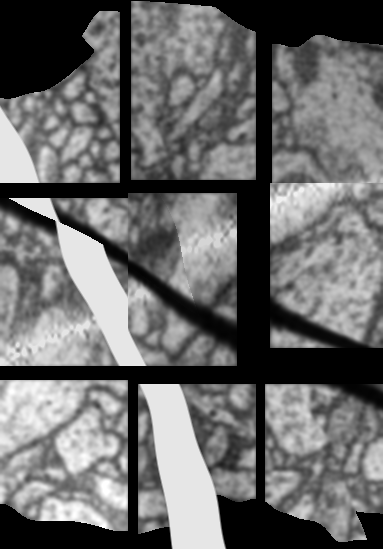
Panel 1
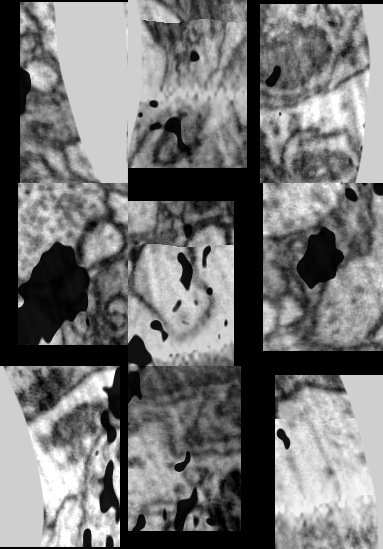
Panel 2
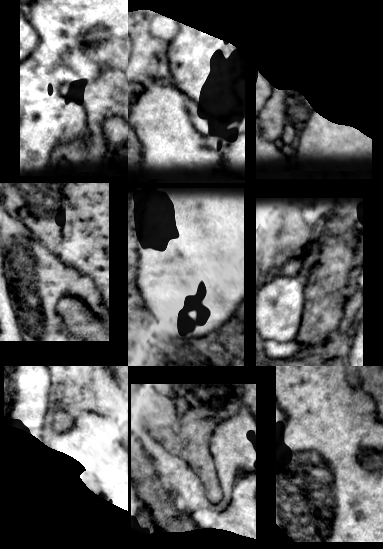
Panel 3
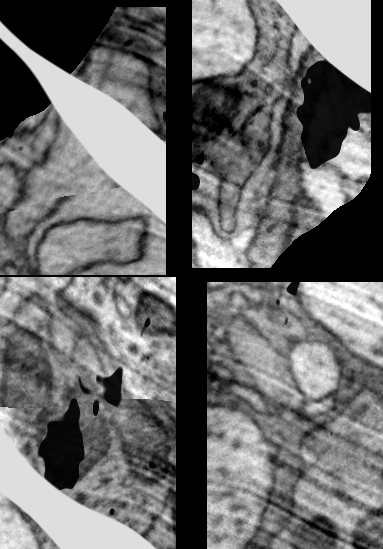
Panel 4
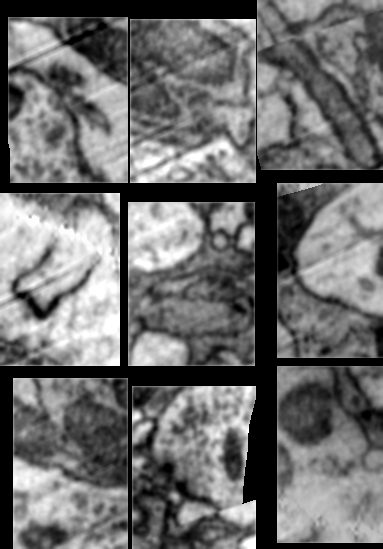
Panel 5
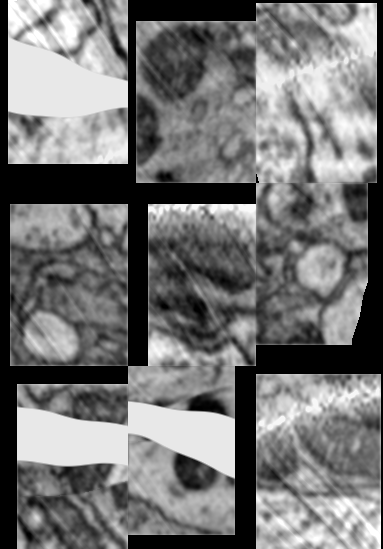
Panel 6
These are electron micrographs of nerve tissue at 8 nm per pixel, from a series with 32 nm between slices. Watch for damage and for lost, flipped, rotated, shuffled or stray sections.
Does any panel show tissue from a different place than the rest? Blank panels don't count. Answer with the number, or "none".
1

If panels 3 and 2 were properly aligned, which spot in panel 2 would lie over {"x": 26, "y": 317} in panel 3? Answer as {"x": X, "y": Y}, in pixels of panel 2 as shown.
{"x": 61, "y": 386}

